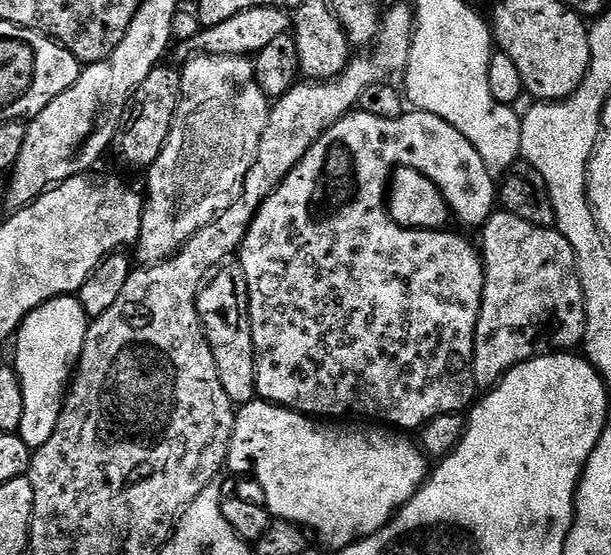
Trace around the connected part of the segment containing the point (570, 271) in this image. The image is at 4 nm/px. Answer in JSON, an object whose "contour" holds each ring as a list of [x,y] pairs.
{"contour":[[[497,210],[489,217],[489,220],[480,229],[480,232],[479,251],[481,261],[485,264],[485,285],[483,286],[483,298],[481,299],[481,313],[479,314],[479,322],[475,330],[473,383],[478,389],[488,390],[495,387],[515,366],[519,366],[531,358],[544,356],[547,352],[576,349],[576,344],[578,347],[585,339],[585,295],[583,294],[583,286],[579,282],[575,250],[571,250],[571,242],[567,242],[567,238],[563,238],[563,234],[559,234],[556,227],[540,228],[531,222],[523,222],[523,218],[515,218],[515,214],[504,210]]]}

